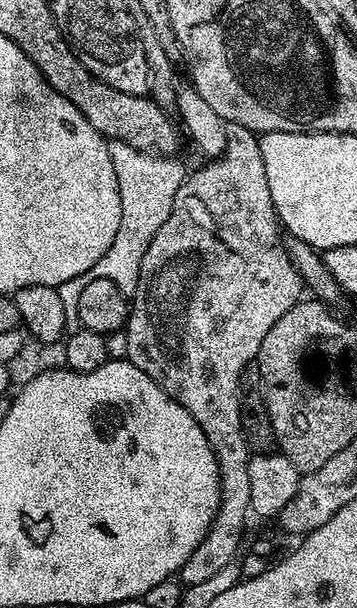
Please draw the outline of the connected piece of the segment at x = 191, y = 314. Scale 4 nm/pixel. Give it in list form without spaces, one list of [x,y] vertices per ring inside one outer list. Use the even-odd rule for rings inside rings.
[[[229,122],[226,128],[226,148],[221,152],[219,158],[213,158],[203,164],[205,166],[201,170],[196,170],[193,174],[191,171],[185,177],[183,184],[178,188],[178,196],[174,196],[174,208],[170,208],[170,216],[166,216],[166,224],[162,224],[162,228],[158,228],[158,236],[154,236],[154,240],[150,240],[150,248],[146,248],[146,256],[142,256],[142,272],[138,272],[136,290],[130,295],[128,324],[123,331],[128,345],[127,361],[142,368],[142,372],[146,372],[146,376],[150,376],[150,380],[154,380],[154,384],[161,386],[173,400],[182,404],[182,408],[186,408],[186,412],[190,412],[190,416],[194,416],[194,420],[198,420],[198,428],[202,428],[202,432],[218,460],[218,472],[220,473],[218,512],[214,516],[206,536],[202,536],[202,544],[198,544],[198,548],[194,548],[194,552],[190,552],[190,560],[186,560],[186,564],[178,572],[178,578],[184,581],[185,587],[203,584],[205,580],[211,580],[220,569],[226,568],[226,564],[237,561],[238,554],[236,555],[236,552],[240,548],[240,537],[244,534],[244,525],[247,524],[248,518],[250,519],[252,508],[250,504],[250,472],[248,471],[250,451],[242,436],[242,416],[240,415],[240,377],[248,365],[255,363],[256,353],[262,348],[262,340],[266,340],[266,332],[270,332],[270,328],[274,328],[274,324],[278,324],[278,320],[282,320],[282,316],[286,316],[286,312],[290,312],[290,308],[294,308],[294,304],[301,301],[300,290],[305,289],[299,272],[290,260],[285,239],[283,237],[280,239],[282,227],[276,217],[276,209],[270,196],[270,184],[266,180],[266,164],[262,164],[262,148],[256,131],[242,128],[242,124]]]

